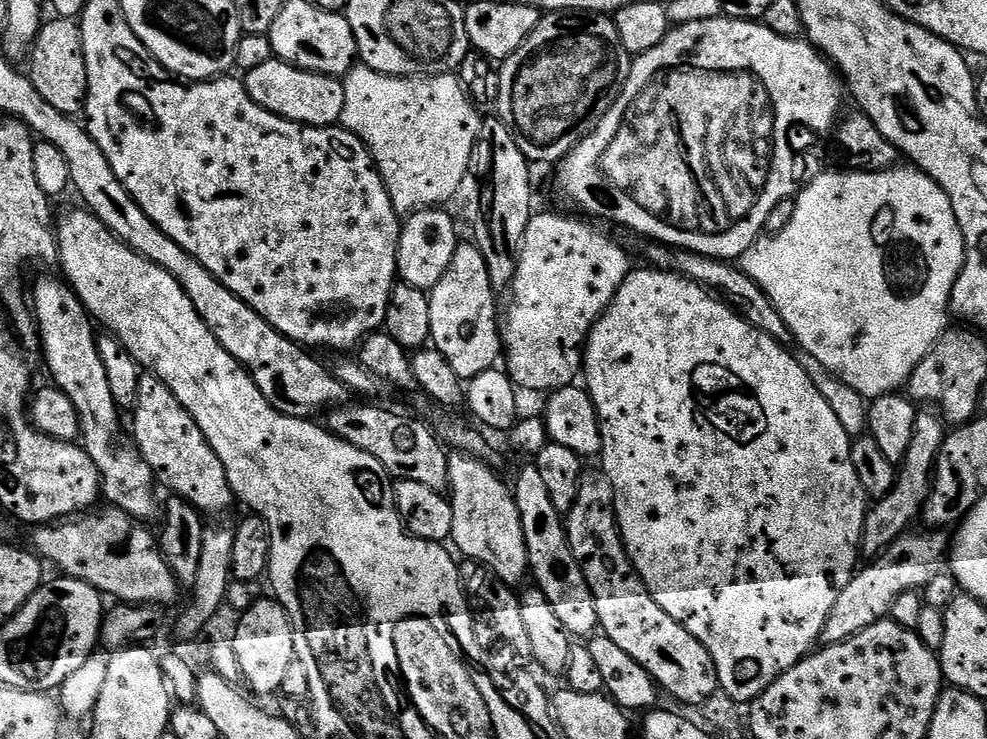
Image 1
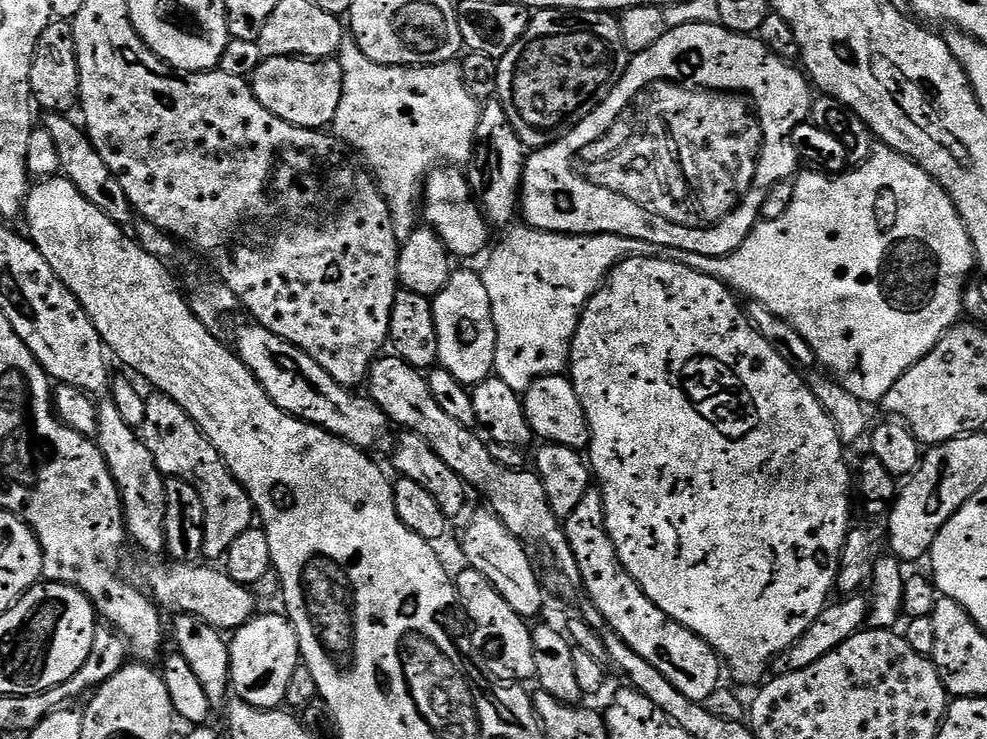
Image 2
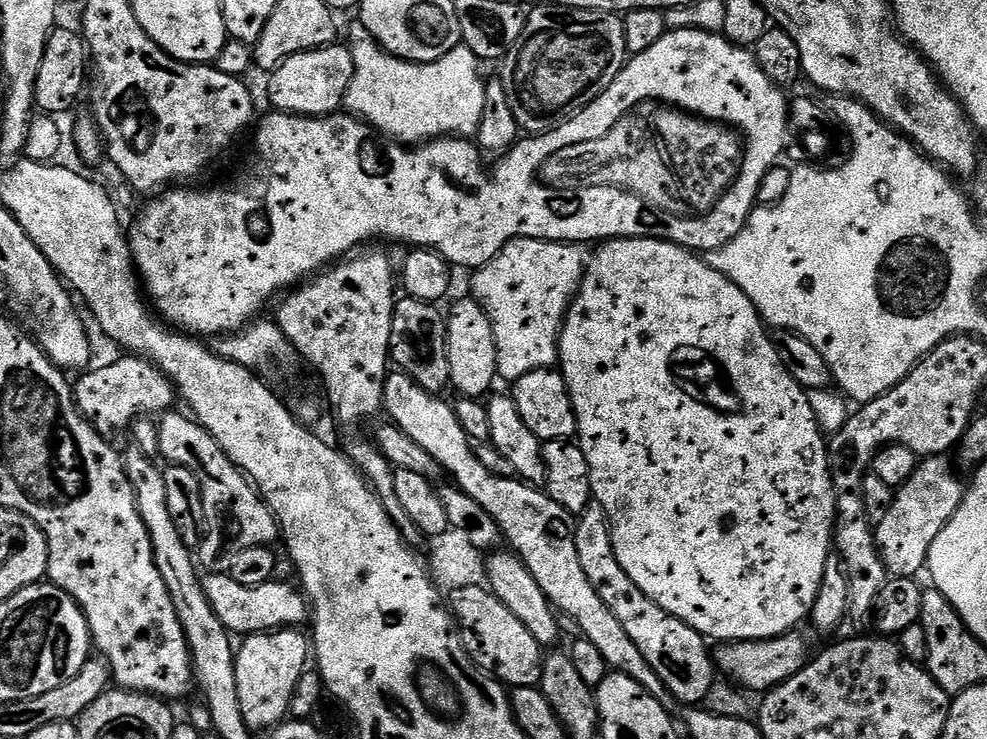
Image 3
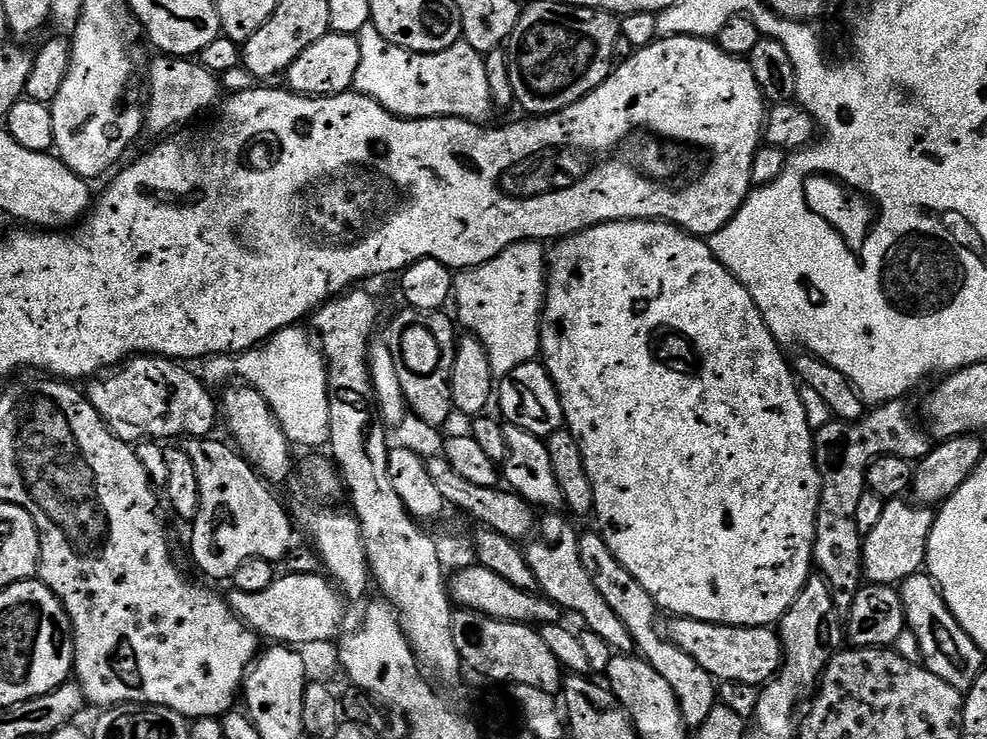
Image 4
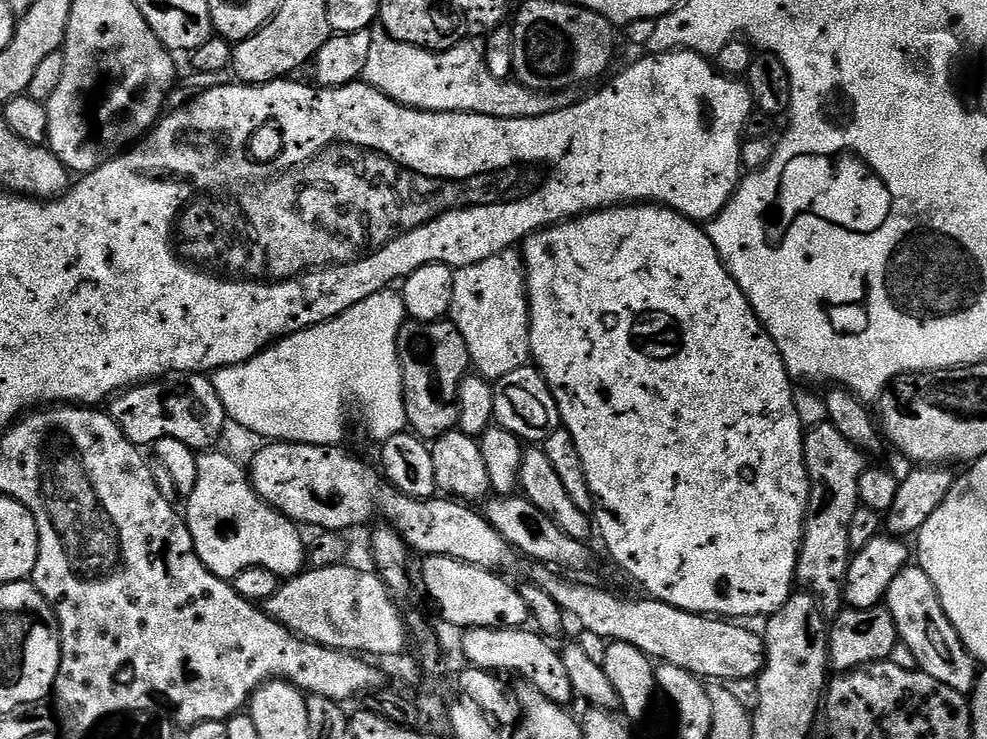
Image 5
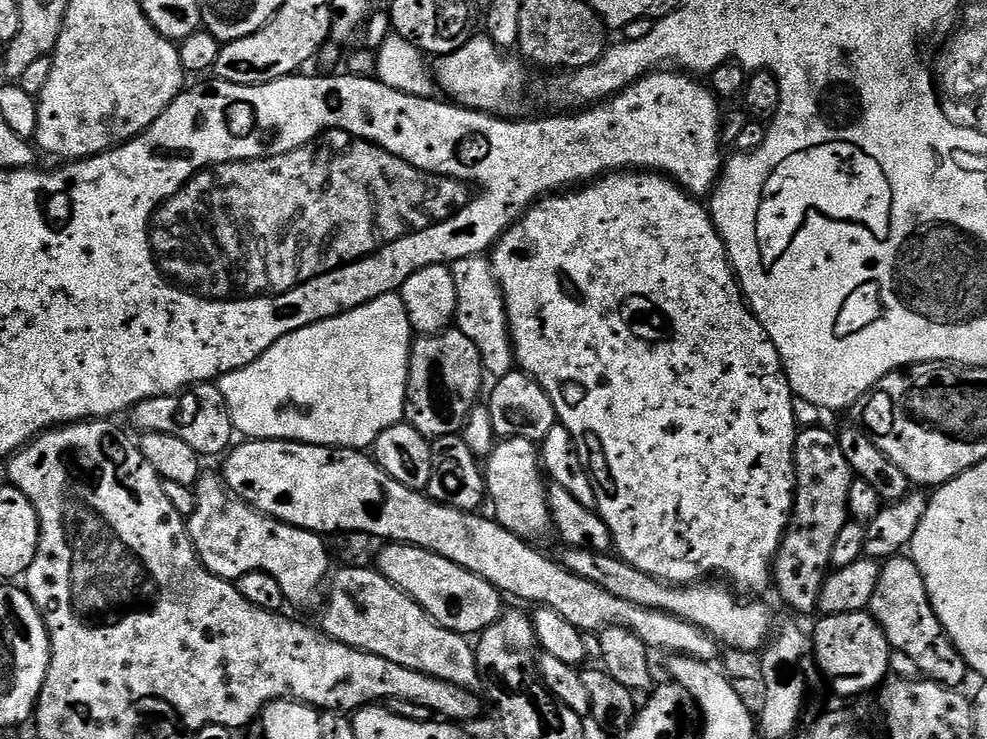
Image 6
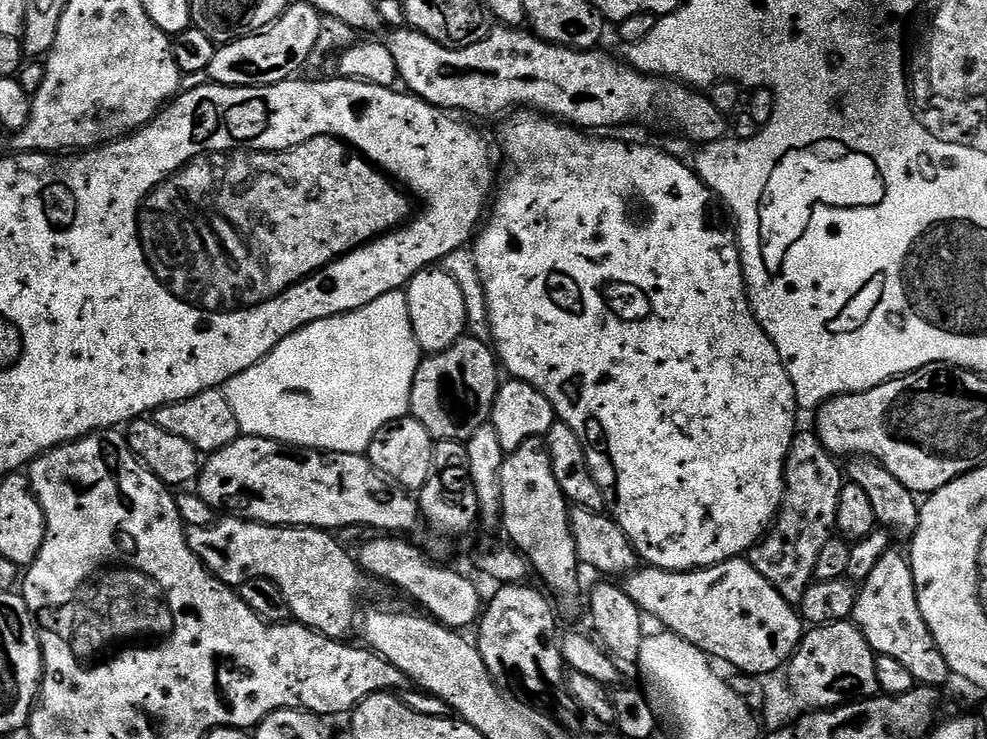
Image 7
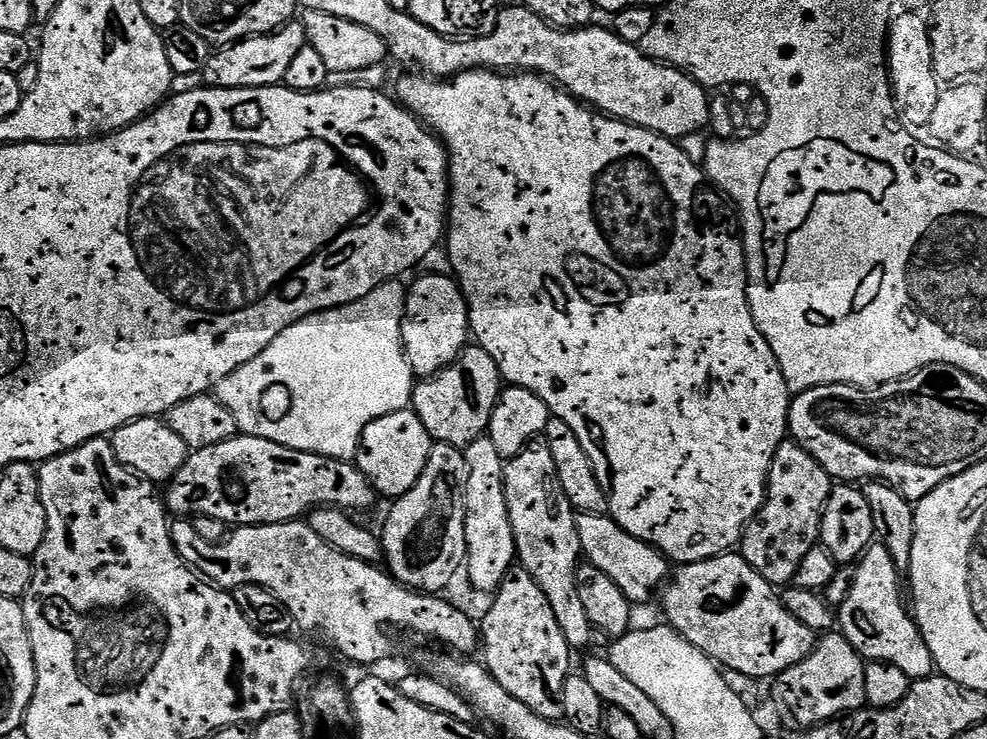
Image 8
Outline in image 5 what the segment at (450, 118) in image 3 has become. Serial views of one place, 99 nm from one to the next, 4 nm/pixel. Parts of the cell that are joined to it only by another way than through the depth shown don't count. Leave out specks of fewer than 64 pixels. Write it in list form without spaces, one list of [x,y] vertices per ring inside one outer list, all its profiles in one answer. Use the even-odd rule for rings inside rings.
[[[376,26],[371,29],[370,54],[366,54],[366,66],[362,77],[363,83],[376,88],[382,94],[390,97],[394,103],[407,108],[416,108],[420,112],[469,112],[482,114],[490,118],[506,118],[507,120],[529,120],[557,112],[559,108],[569,108],[574,103],[571,91],[561,90],[555,94],[551,92],[536,92],[525,84],[509,78],[499,80],[490,74],[484,61],[484,53],[467,42],[461,42],[447,48],[444,52],[431,52],[429,48],[415,48],[409,44],[398,42],[389,32]]]

